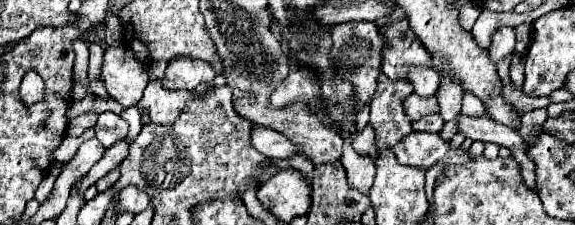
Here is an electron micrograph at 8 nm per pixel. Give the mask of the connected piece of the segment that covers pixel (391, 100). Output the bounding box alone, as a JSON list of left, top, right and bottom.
[370,76,414,150]

